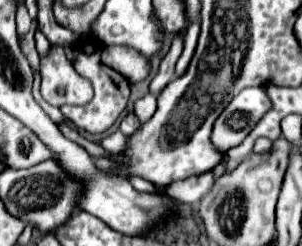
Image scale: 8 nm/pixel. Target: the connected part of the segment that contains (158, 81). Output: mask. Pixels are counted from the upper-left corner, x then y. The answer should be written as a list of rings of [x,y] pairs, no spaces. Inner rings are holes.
[[[176,34],[174,40],[172,40],[172,46],[170,46],[170,50],[168,50],[168,54],[166,54],[166,56],[162,58],[162,62],[160,62],[158,74],[156,74],[156,76],[152,78],[152,82],[150,82],[150,94],[158,96],[158,94],[162,92],[162,88],[176,76],[174,66],[176,66],[176,60],[178,60],[180,54],[182,54],[182,34]]]

